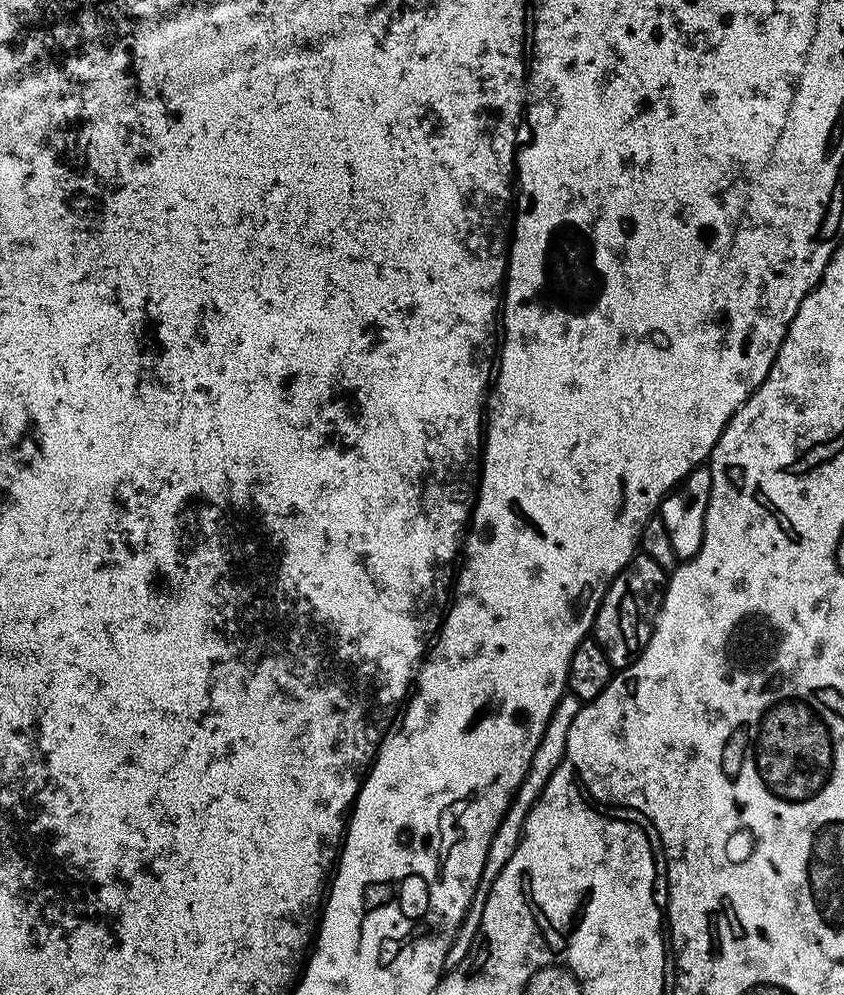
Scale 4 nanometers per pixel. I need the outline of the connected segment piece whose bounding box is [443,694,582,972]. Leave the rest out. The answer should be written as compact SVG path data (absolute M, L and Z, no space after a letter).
M565 694L554 706L546 730L538 742L538 750L534 750L534 758L530 762L526 778L520 783L520 789L516 792L512 805L508 807L508 813L502 818L502 822L490 842L490 850L486 854L486 867L483 868L483 876L479 880L479 885L475 888L474 897L471 898L470 906L467 908L467 912L460 924L458 934L451 944L451 950L447 952L447 956L443 960L445 971L457 971L469 959L473 951L472 944L475 939L477 941L479 935L482 913L485 910L489 892L498 874L506 866L506 862L510 862L510 858L520 841L520 835L524 832L526 818L530 814L532 807L536 805L536 799L542 794L546 782L550 782L550 778L555 774L556 769L565 763L566 734L570 734L570 726L574 722L574 718L578 718L581 707L582 701L571 694Z

